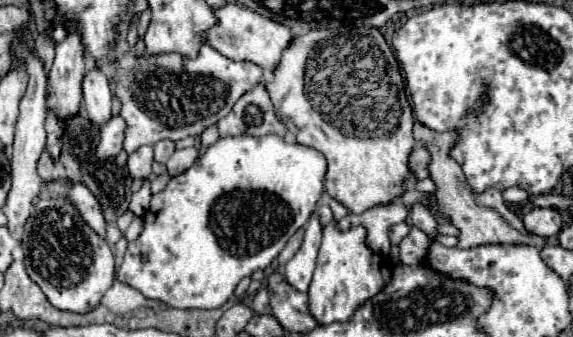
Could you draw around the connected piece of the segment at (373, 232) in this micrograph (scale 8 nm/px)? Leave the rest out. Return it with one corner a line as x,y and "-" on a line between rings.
391,203
391,205
383,205
383,207
373,207
363,211
361,215
345,215
343,219
337,221
337,227
341,231
347,231
351,227
365,227
367,237
365,243
371,251
387,255
389,253
389,245
387,245
387,231
391,225
397,225
401,221
405,221
407,217
407,209
403,203

